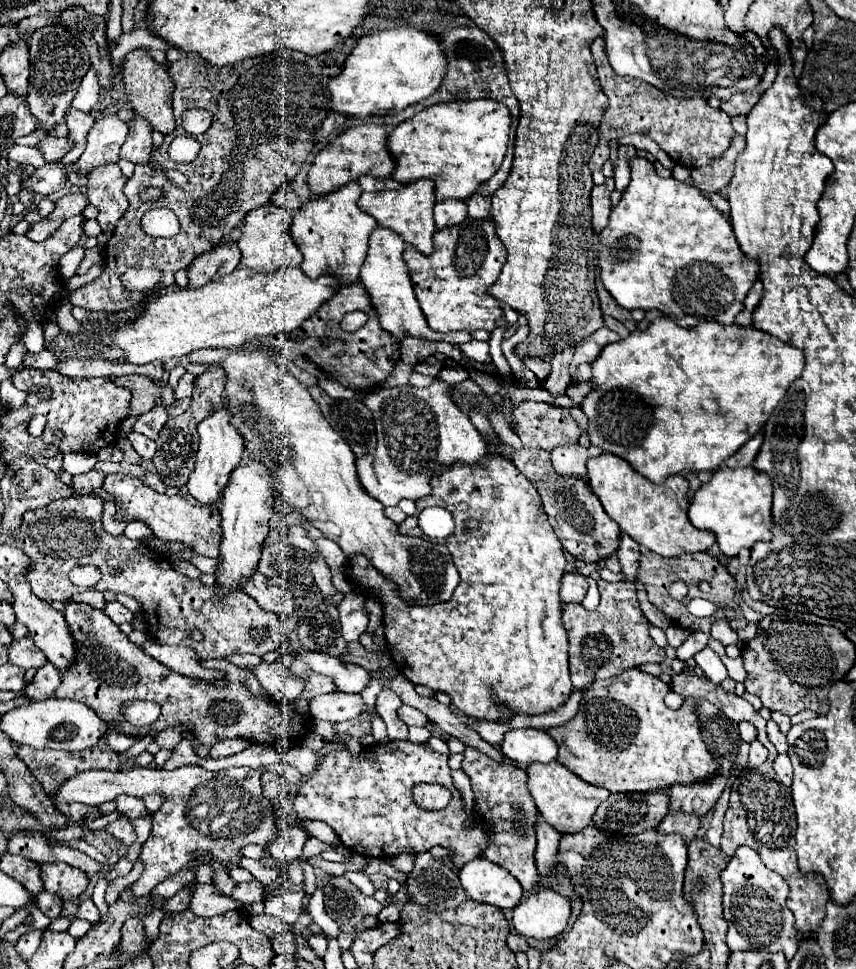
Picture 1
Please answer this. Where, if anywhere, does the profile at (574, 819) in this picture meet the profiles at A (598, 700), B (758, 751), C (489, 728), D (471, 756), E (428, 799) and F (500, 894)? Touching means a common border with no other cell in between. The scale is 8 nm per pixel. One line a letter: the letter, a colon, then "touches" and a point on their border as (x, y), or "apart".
A: touches (580, 777)
B: apart
C: apart
D: touches (530, 792)
E: apart
F: apart

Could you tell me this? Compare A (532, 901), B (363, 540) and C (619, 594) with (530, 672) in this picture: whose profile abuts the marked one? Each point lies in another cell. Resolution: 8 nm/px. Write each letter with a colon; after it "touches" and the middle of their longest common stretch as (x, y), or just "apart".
A: apart
B: touches (395, 585)
C: touches (567, 649)

